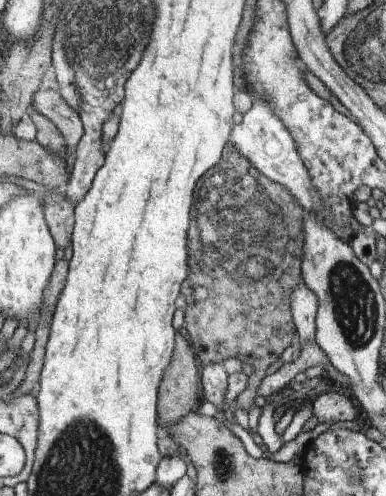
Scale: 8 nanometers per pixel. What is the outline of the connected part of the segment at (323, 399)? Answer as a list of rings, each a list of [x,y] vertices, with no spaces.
[[[335,391],[320,394],[313,403],[313,414],[320,422],[341,422],[341,420],[355,420],[357,406],[347,396]]]

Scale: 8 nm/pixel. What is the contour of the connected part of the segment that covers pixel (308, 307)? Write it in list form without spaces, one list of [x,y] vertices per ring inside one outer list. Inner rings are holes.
[[[303,282],[295,290],[291,304],[301,347],[316,342],[318,306],[318,296]]]

